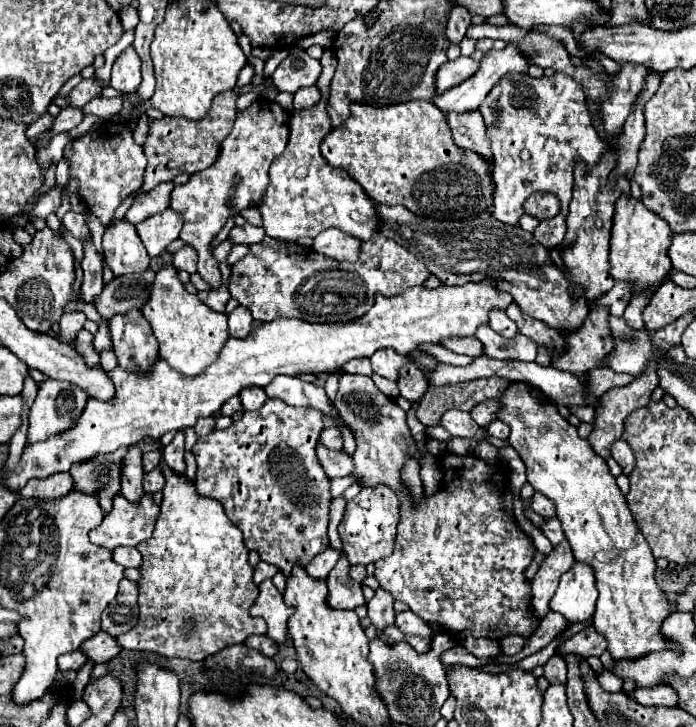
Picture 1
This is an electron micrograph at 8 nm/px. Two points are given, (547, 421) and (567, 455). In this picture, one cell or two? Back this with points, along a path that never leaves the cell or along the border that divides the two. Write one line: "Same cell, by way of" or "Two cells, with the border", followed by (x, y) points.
Same cell, by way of (569, 441)

